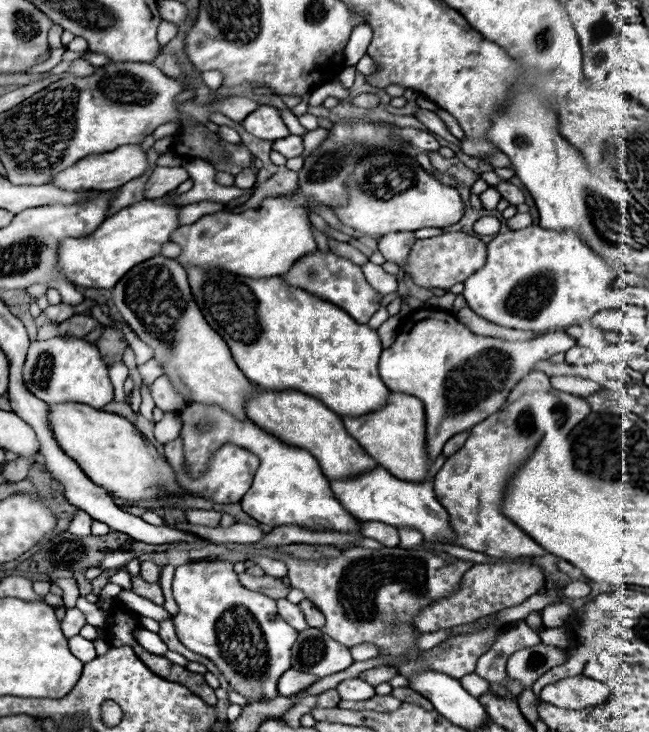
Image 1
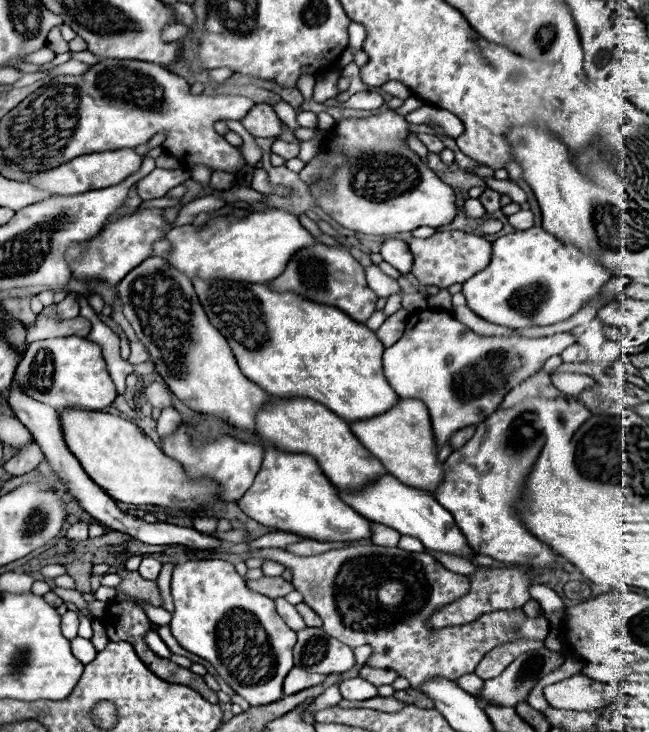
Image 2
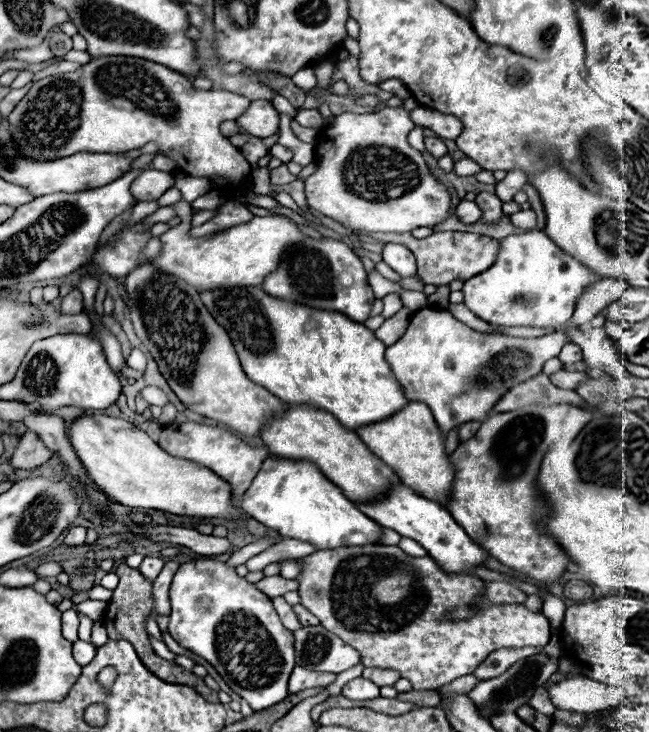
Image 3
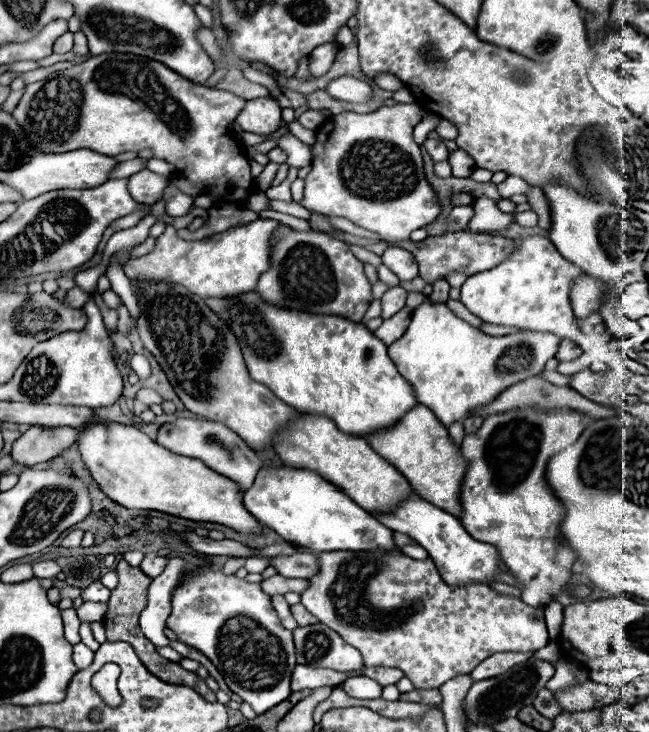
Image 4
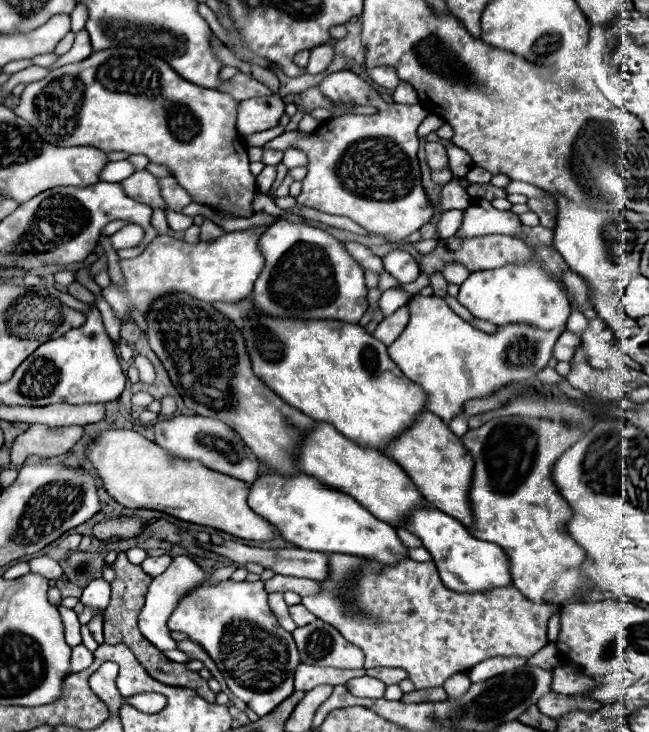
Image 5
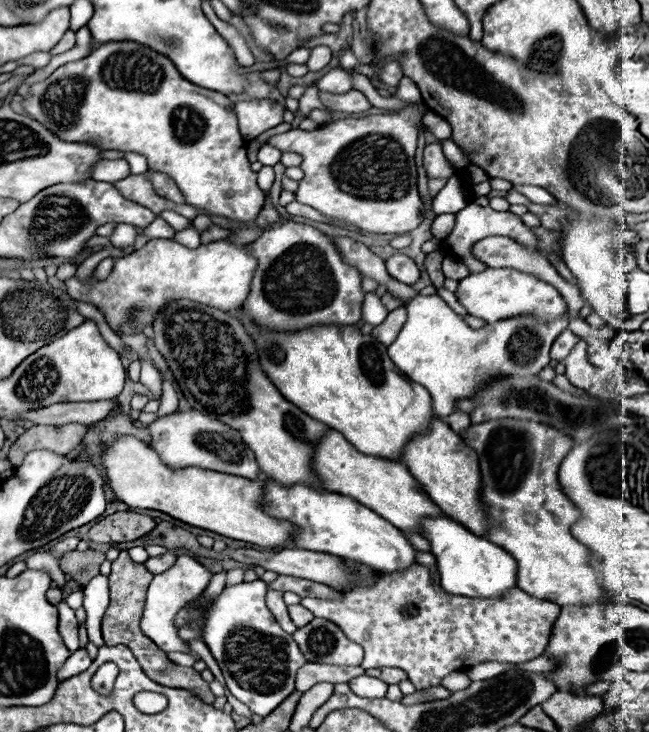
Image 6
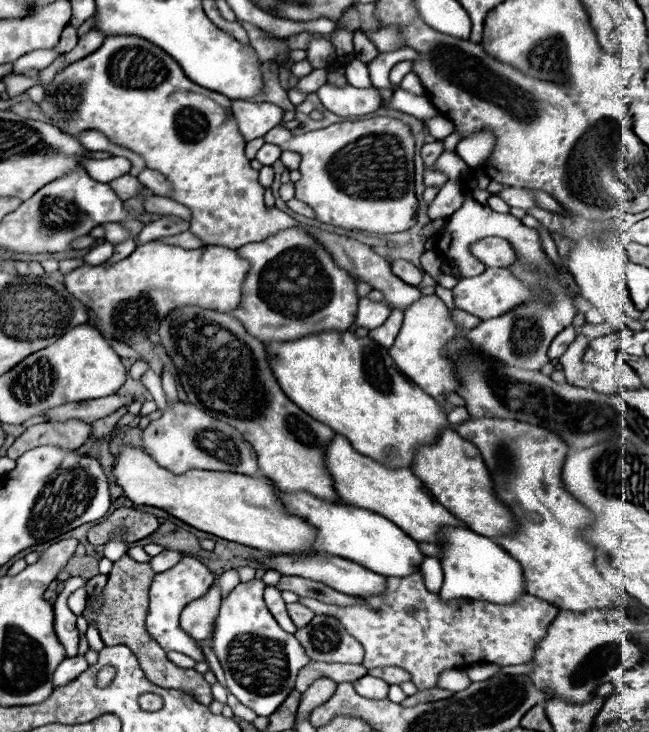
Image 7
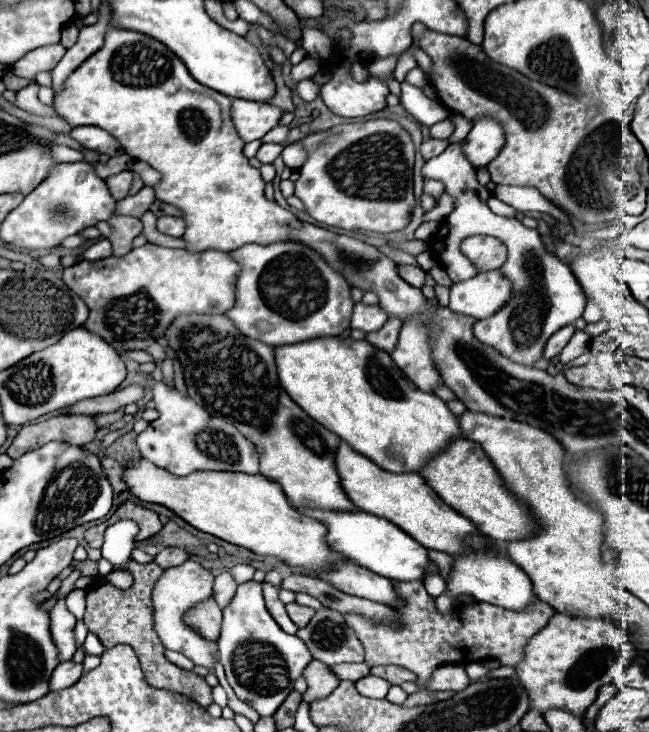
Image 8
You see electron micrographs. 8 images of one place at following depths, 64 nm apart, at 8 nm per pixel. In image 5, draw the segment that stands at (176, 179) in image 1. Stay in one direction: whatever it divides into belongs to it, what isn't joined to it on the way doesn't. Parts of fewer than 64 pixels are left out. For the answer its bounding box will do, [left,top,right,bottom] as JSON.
[122,170,166,208]

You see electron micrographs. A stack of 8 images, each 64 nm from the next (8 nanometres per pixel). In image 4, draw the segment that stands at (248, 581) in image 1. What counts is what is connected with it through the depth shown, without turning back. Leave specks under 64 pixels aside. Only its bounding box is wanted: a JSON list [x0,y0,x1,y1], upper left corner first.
[260,574,308,596]

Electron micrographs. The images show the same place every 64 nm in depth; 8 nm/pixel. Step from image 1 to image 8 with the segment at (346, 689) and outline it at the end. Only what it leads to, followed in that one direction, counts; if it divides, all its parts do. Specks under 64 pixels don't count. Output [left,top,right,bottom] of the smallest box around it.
[356,676,390,700]

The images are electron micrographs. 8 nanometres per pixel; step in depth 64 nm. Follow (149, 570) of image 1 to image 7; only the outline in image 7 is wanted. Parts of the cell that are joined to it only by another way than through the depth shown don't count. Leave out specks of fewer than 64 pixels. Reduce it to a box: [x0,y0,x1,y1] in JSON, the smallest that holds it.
[150,550,182,572]

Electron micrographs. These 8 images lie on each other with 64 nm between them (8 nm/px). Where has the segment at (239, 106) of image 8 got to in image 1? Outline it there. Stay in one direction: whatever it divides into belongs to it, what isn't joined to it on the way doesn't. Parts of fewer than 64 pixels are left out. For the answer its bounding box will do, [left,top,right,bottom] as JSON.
[242,106,290,140]

